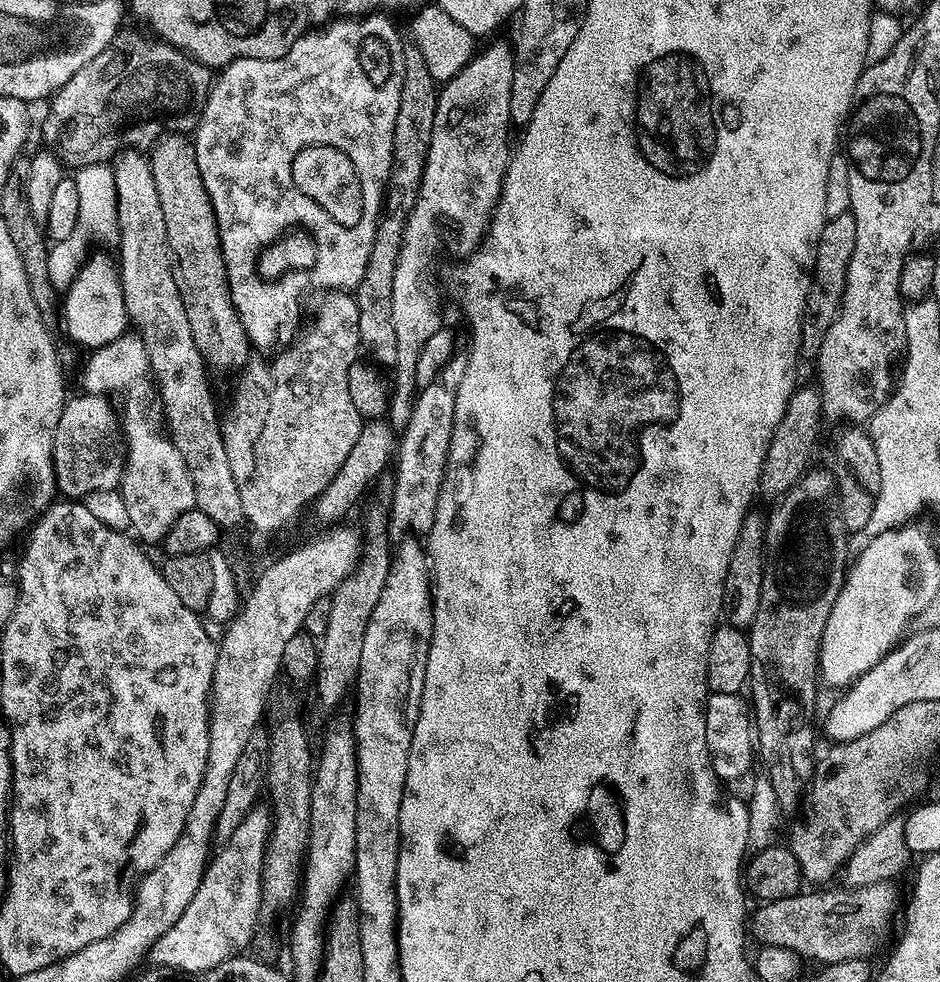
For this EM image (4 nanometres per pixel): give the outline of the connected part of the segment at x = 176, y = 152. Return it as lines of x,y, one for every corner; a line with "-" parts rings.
167,133
152,146
148,157
154,186
158,191
158,202
161,203
162,218
165,219
167,245
174,261
174,282
178,286
178,294
182,294
182,306
186,306
186,319
190,321
190,334
194,334
194,346
198,346
205,365
213,373
232,372
240,367
243,369
249,363
247,360
250,341
240,321
238,310
234,310
234,302
230,298
220,235
212,203
205,187
202,186
201,175
198,174
195,143
183,133

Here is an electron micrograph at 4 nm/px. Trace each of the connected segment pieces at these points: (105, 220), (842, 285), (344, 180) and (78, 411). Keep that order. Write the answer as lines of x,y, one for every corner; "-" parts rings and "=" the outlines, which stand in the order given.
107,163
86,164
77,168
74,179
78,186
78,227
70,238
57,240
48,253
49,281
57,290
67,290
76,277
76,271
89,255
88,236
97,236
100,240
115,241
118,237
116,221
116,191
111,167
=
851,211
838,214
833,220
825,219
824,229
816,243
816,261
812,264
812,285
806,298
804,320
800,324
800,351
805,357
815,358
820,352
826,330
835,322
840,312
842,294
846,290
846,270
854,258
856,227
=
326,146
304,147
291,163
291,177
299,192
318,203
333,223
349,228
361,221
361,182
353,162
340,150
=
79,395
65,403
52,447
57,493
72,502
83,501
96,491
112,490
114,482
122,475
122,465
116,458
122,451
122,429
117,409
105,397

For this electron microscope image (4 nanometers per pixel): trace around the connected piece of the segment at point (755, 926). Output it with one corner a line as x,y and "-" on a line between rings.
885,882
882,884
871,884
865,888
851,888
849,890
839,890
840,892
824,892
828,890
808,890
812,892
807,892
807,890
801,891
799,894
792,897
784,897
778,901
770,901
768,903
761,903
759,905
760,909
756,913
751,913
750,916
750,936
757,940
757,945
769,948
770,946
778,946
782,950
788,950
795,954
795,956
800,957
801,961
808,962
808,960
813,960
816,966
823,966
825,964
837,964
838,962
846,962
847,960
858,960
867,957
867,944
869,940
874,942
883,938
888,932
888,927
892,924
892,915
897,915
898,904
896,908
896,892
892,889
893,885
891,883

